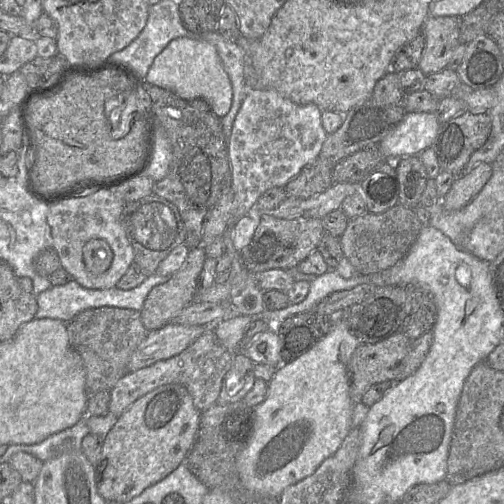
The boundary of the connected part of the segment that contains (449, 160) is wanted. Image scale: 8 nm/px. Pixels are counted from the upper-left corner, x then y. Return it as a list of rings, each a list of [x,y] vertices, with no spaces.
[[[468,110],[440,124],[433,148],[441,171],[461,175],[471,155],[487,141],[491,126],[489,112]]]

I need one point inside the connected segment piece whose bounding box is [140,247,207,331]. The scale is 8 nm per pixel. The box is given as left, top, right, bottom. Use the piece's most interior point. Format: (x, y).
(164, 302)

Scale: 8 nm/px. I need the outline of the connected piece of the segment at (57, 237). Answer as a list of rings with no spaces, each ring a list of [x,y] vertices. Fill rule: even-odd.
[[[101,190],[85,197],[48,205],[47,225],[52,239],[51,249],[59,257],[61,267],[82,287],[97,290],[113,288],[134,262],[134,250],[121,223],[124,204],[113,190]],[[91,239],[103,239],[113,252],[110,268],[100,275],[90,273],[83,261],[83,247]]]

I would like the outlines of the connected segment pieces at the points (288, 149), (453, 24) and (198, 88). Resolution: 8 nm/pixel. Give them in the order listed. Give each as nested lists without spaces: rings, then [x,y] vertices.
[[[272,89],[249,91],[234,121],[229,140],[229,158],[232,167],[232,189],[235,194],[233,217],[260,218],[259,197],[273,187],[286,184],[309,163],[317,159],[328,134],[322,126],[322,111],[315,104],[297,104]]]
[[[428,16],[422,31],[425,46],[418,68],[427,76],[445,69],[459,45],[459,21],[453,16]]]
[[[181,37],[172,40],[155,58],[145,82],[169,90],[184,100],[203,99],[217,117],[225,117],[232,106],[233,88],[217,49],[202,39]]]

